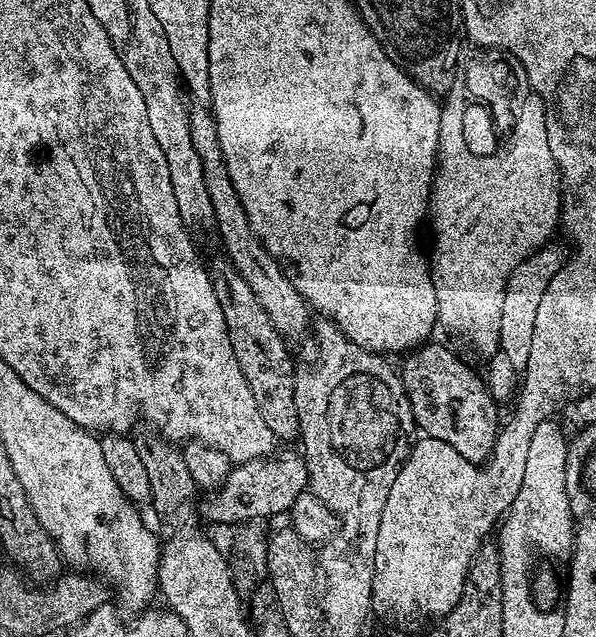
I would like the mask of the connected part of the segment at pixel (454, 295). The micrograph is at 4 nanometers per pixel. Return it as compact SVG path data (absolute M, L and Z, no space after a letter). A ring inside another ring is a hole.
M536 95L534 102L530 104L530 112L521 119L521 126L516 128L516 140L512 140L512 151L508 156L500 156L500 160L472 160L468 152L464 152L464 140L460 140L460 104L452 100L452 108L448 112L440 110L440 150L436 174L432 177L432 198L430 201L430 224L432 220L432 254L429 253L428 261L431 270L431 281L434 282L434 294L436 302L436 314L441 325L445 324L452 332L468 339L468 344L482 358L489 358L495 352L500 351L500 331L502 330L502 298L506 298L506 286L512 276L512 271L517 268L523 260L528 259L537 250L545 247L552 236L552 231L560 224L560 210L562 207L562 189L560 186L560 168L556 165L554 154L550 150L548 141L548 110L546 106L536 106Z

